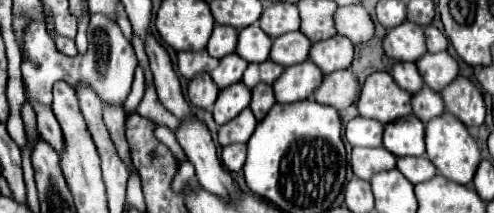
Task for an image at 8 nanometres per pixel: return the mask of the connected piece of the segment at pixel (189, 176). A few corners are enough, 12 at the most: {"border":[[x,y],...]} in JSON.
{"border":[[190,161],[180,165],[172,189],[182,191],[188,181],[194,181]]}

